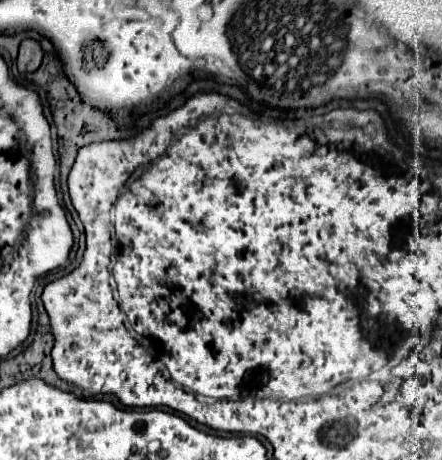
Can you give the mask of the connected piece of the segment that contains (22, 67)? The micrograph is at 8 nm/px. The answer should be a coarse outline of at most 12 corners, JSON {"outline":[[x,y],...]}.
{"outline":[[25,39],[19,47],[17,67],[33,73],[43,59],[41,45]]}

